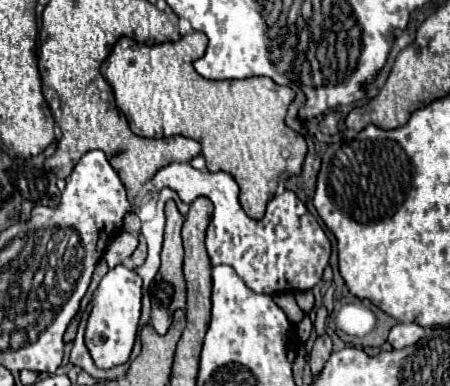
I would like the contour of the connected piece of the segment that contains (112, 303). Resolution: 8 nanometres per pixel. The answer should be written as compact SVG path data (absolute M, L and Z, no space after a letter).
M122 264L108 270L108 274L102 278L98 286L98 294L94 292L92 310L84 332L84 344L98 368L108 370L128 362L138 333L140 308L142 308L142 278Z

